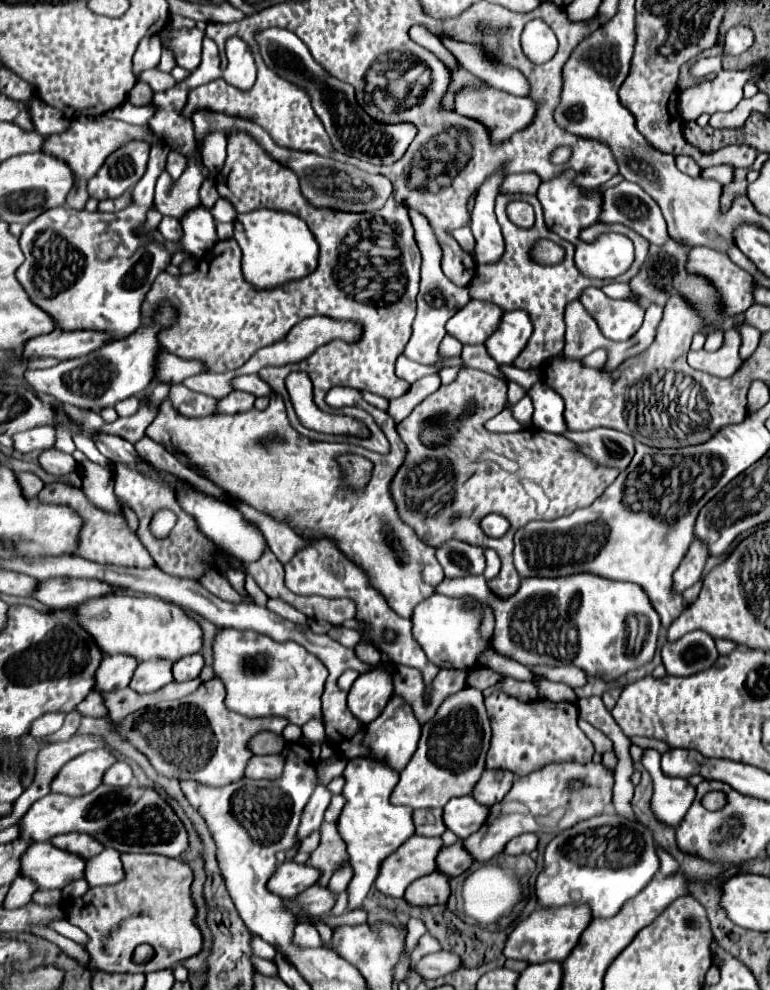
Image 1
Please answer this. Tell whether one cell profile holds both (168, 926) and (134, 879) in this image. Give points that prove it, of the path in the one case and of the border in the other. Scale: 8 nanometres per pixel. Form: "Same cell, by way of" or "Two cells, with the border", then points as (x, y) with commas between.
Same cell, by way of (150, 902)

